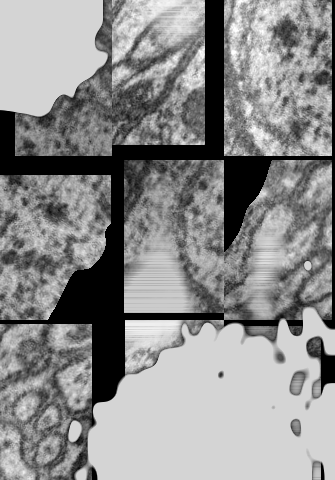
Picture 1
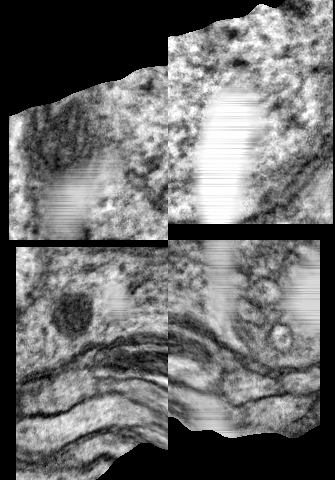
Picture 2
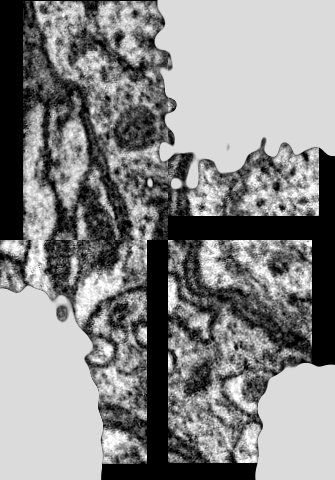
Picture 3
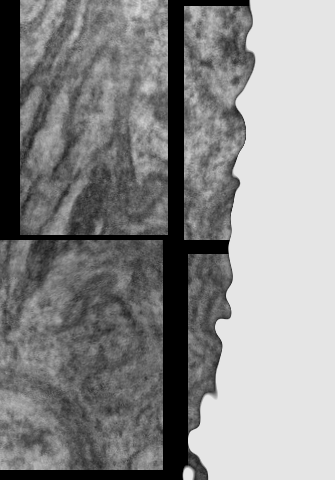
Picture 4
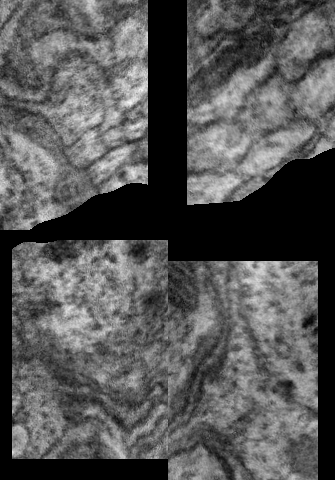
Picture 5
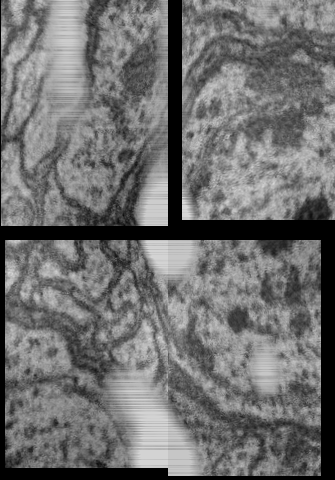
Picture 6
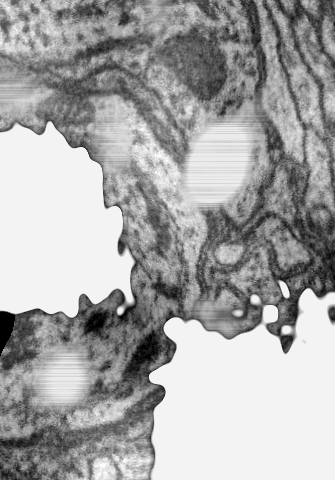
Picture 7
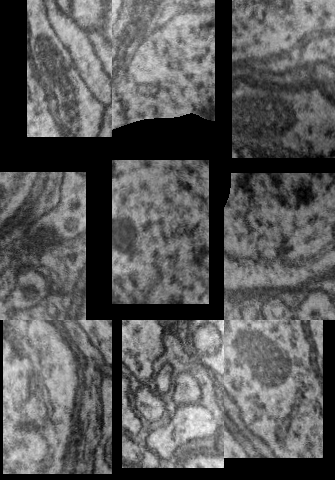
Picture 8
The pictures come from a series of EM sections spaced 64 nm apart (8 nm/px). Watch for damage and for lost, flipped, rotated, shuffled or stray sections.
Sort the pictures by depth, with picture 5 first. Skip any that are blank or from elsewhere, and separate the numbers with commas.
5, 4, 3, 2, 1, 8, 6, 7

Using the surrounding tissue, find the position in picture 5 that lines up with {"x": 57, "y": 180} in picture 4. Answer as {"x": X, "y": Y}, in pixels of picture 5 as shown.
{"x": 292, "y": 77}

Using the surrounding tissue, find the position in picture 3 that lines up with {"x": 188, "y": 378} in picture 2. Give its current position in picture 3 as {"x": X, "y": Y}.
{"x": 32, "y": 263}

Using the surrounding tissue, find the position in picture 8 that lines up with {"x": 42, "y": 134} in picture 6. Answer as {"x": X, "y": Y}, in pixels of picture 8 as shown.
{"x": 76, "y": 100}

